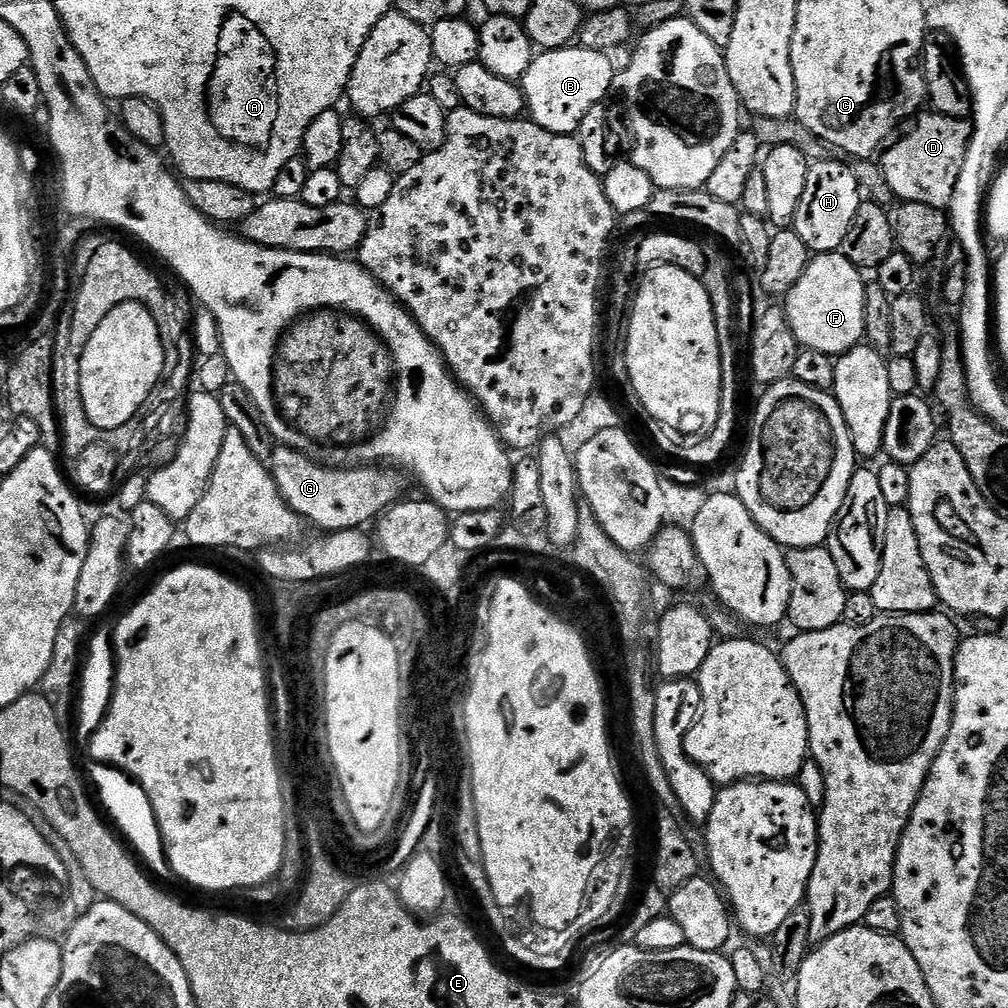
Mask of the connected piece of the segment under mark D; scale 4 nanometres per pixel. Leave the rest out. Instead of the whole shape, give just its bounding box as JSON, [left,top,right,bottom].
[883,110,973,210]

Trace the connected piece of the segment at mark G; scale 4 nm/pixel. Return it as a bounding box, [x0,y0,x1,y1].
[270,446,408,532]

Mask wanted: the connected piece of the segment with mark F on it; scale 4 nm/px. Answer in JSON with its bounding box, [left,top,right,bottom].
[782,251,865,358]

